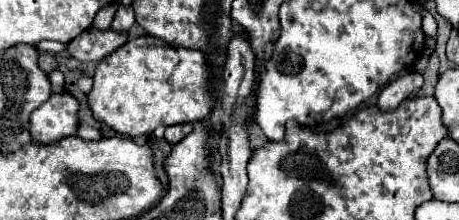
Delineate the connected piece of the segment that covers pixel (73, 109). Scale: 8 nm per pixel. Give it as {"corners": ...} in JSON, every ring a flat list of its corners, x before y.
{"corners":[[53,93,41,107,31,113,31,135,39,143,55,143,77,135,79,101,71,93]]}

